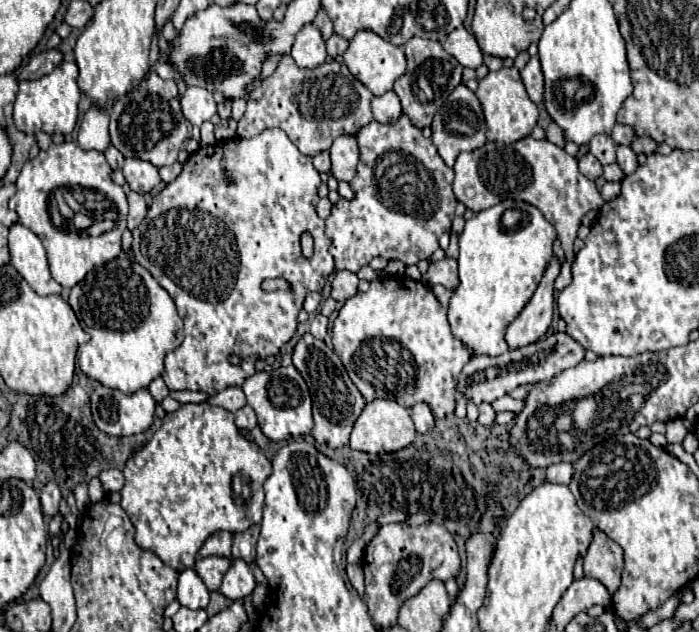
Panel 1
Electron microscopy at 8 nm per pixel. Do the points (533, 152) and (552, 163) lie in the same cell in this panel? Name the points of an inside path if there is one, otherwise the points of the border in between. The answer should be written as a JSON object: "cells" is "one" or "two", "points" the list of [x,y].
{"cells":"one","points":[[543,154]]}

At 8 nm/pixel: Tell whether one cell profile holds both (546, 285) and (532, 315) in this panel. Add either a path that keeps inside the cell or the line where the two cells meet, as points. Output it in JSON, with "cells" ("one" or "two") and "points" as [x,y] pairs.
{"cells":"one","points":[[543,304]]}

